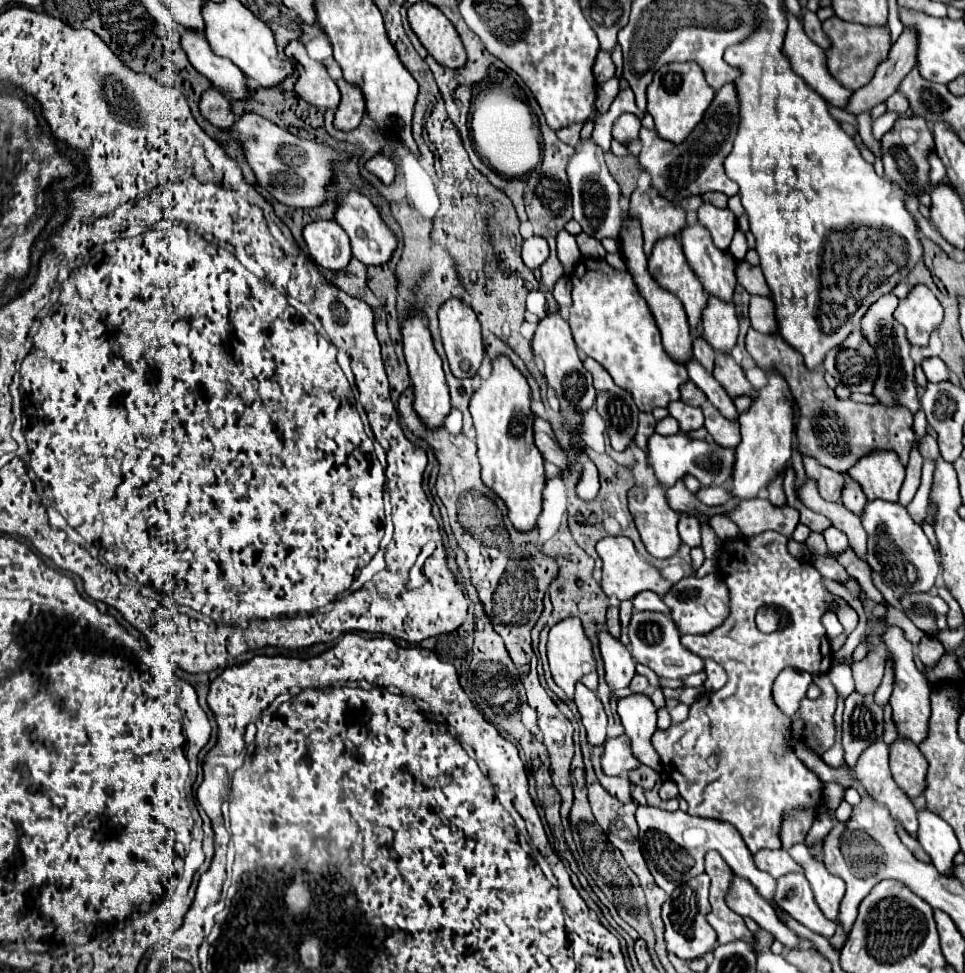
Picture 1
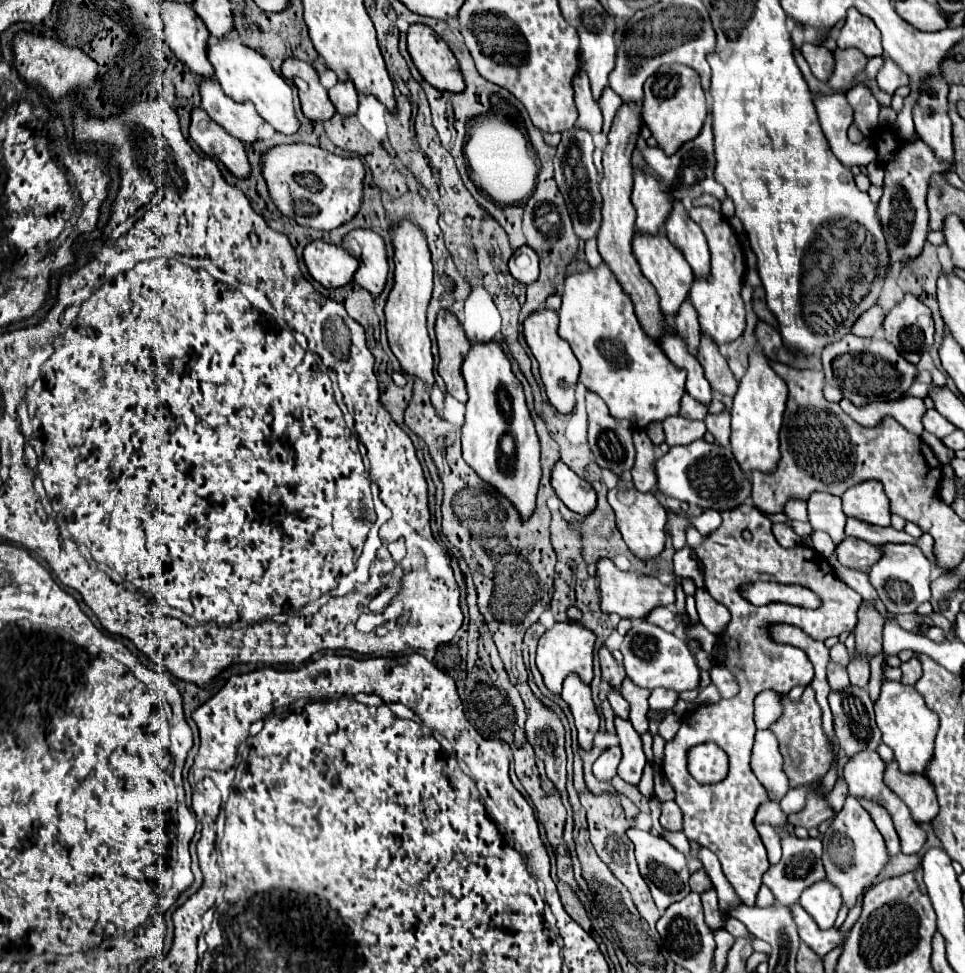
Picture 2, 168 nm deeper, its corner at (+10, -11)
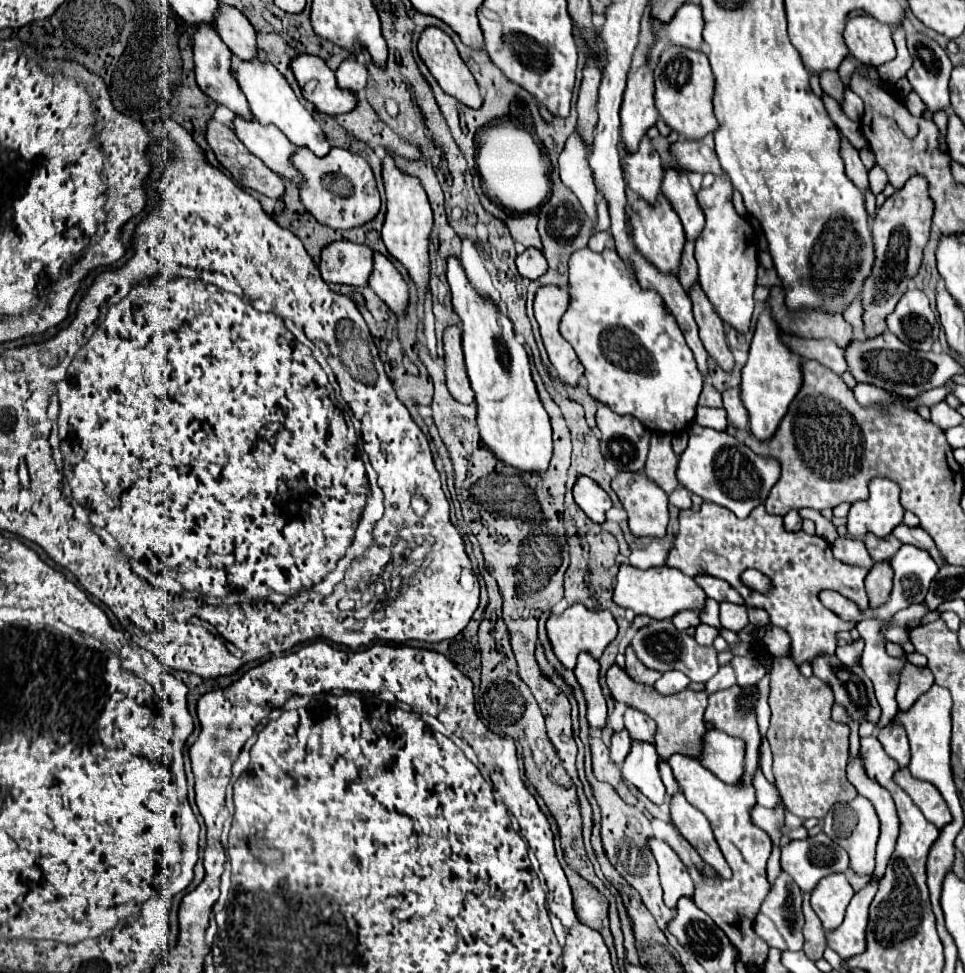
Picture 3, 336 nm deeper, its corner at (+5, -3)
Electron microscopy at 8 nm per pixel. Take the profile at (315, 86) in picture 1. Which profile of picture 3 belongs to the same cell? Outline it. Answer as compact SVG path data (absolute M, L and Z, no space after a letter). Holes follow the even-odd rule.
M298 54L290 62L290 68L302 88L302 96L312 102L316 110L338 116L354 108L356 96L338 88L334 72L326 66L322 58L312 54Z

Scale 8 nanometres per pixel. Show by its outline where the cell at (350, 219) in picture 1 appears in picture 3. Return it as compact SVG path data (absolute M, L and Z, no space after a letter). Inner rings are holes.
M374 252L374 270L368 286L392 308L394 314L402 314L408 304L408 286L402 280L394 264L380 252Z

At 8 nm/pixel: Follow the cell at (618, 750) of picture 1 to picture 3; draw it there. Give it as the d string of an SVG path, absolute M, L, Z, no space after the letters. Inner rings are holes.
M626 730L618 732L612 736L612 746L610 746L610 758L614 764L622 764L626 754L630 752L630 734Z

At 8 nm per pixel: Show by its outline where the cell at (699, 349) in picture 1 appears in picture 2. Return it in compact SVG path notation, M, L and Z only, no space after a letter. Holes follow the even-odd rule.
M689 298L677 310L677 314L673 318L673 324L675 324L677 334L685 338L691 354L697 354L697 346L699 346L699 338L701 338L701 328L699 328L697 310L693 308L693 304L689 304Z

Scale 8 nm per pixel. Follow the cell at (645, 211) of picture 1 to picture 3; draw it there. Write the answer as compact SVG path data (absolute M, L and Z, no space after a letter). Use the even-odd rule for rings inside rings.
M644 136L644 140L640 142L638 152L634 154L624 154L624 178L628 182L628 186L640 196L644 198L648 204L656 204L656 198L660 194L660 186L662 186L662 178L664 178L664 168L660 164L658 154L654 152L654 148L650 146L650 138Z

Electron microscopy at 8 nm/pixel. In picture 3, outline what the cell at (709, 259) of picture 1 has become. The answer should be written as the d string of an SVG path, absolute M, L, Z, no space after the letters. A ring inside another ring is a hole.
M666 168L662 194L668 198L672 210L684 224L688 240L696 240L704 230L704 212L696 202L696 194L688 182L688 176L676 168Z

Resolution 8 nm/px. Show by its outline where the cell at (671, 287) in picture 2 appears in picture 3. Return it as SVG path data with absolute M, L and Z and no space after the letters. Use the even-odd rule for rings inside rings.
M660 194L656 206L646 204L642 198L634 200L628 208L628 216L630 216L630 224L632 224L632 240L638 252L642 252L642 256L656 266L662 274L678 274L680 270L680 260L682 260L682 252L684 252L684 244L686 244L686 234L682 228L682 222L678 220L676 212L668 206L668 200Z

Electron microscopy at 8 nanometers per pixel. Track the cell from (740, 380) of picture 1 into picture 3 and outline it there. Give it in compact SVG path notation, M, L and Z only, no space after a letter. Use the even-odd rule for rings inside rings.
M694 286L694 290L690 290L690 300L694 304L694 318L700 328L700 340L704 344L704 348L708 350L708 354L716 360L716 364L724 372L732 372L734 356L726 344L722 320L714 312L710 300L706 298L706 294L702 292L700 286Z

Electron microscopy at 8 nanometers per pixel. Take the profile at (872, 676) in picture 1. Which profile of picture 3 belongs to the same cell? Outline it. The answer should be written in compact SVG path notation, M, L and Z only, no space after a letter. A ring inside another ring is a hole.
M874 564L866 576L866 592L870 608L880 608L888 602L892 592L892 572L888 564Z

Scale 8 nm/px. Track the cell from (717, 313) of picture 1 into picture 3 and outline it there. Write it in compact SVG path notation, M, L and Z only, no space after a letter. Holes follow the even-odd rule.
M718 176L714 184L700 190L698 204L706 216L706 228L696 240L696 262L700 268L700 286L714 304L716 314L738 332L748 332L754 312L754 286L758 268L758 248L752 226L736 214L732 206L732 184L726 176Z

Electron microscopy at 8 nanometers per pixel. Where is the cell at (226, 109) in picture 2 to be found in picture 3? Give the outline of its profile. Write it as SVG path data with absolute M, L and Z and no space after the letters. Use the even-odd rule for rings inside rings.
M234 116L234 130L238 140L270 170L286 176L294 184L300 182L300 174L288 162L290 154L294 152L294 146L274 124L264 126L254 118L246 120L242 116Z

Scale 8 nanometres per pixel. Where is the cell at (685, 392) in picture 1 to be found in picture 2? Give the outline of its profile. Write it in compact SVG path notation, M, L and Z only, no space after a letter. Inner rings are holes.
M685 394L681 400L681 416L691 418L691 420L705 420L707 408L699 400L693 400L689 394Z

